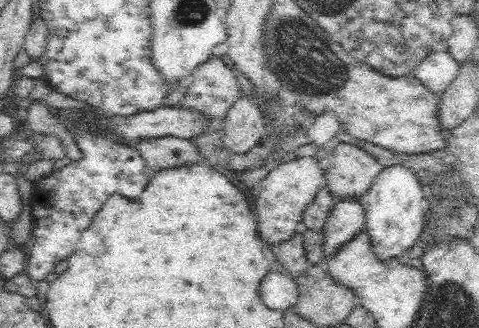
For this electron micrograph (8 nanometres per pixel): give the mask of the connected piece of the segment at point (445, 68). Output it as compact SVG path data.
M448 47L434 50L416 66L413 75L418 76L432 90L442 95L454 81L459 70L459 61L454 58Z

